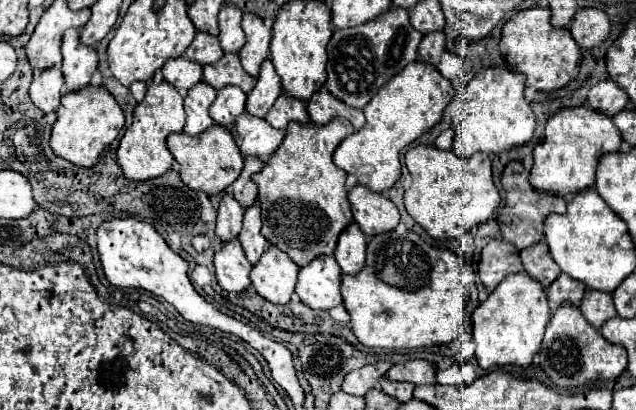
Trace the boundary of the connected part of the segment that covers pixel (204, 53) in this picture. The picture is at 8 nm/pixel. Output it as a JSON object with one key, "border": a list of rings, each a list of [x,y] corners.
{"border":[[[202,31],[196,33],[194,41],[190,43],[190,47],[188,47],[186,53],[184,53],[186,59],[196,61],[196,63],[200,63],[202,67],[216,63],[222,55],[224,55],[224,53],[222,53],[222,49],[220,49],[220,45],[218,45],[218,39],[216,39],[216,37],[208,37],[208,33],[202,33]]]}

